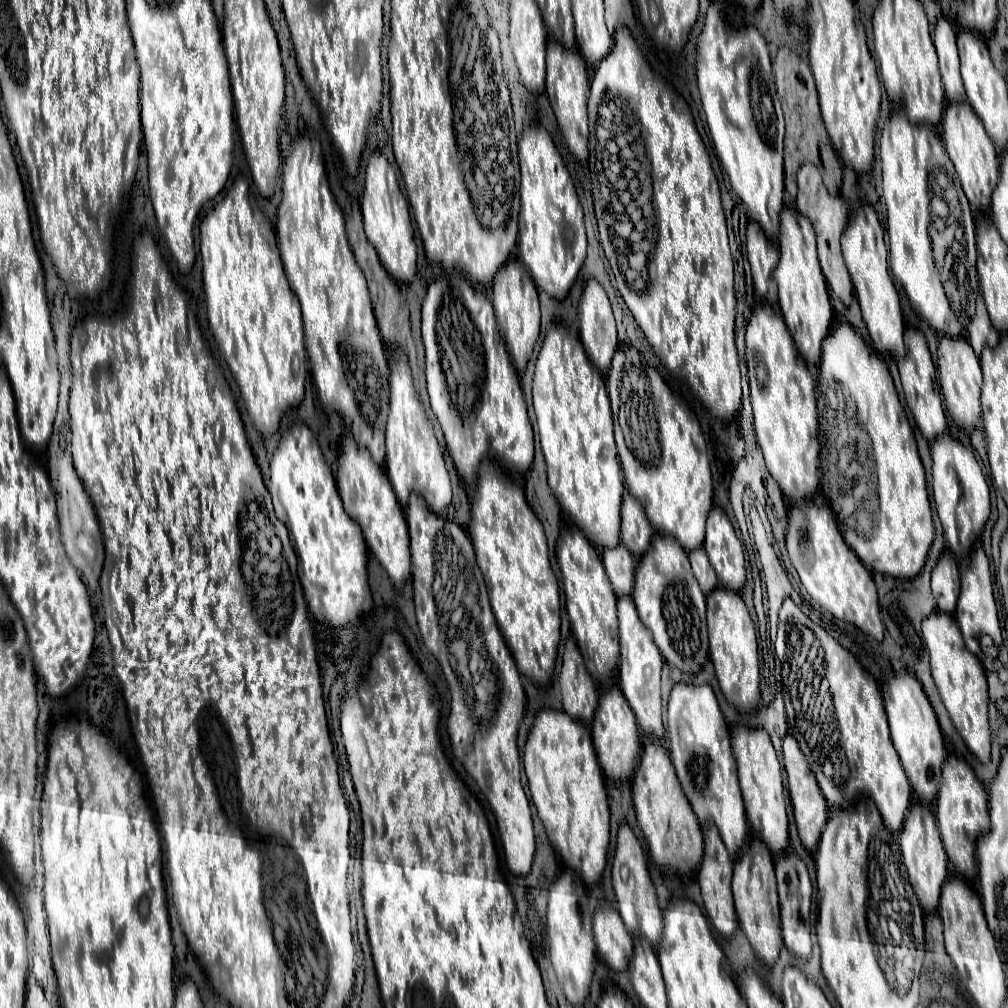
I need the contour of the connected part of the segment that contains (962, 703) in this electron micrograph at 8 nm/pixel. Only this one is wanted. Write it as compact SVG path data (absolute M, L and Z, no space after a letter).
M934 611L930 617L922 621L922 633L924 641L930 653L930 669L936 683L936 689L948 709L948 715L968 745L968 749L976 755L980 763L990 761L990 743L992 743L992 731L988 721L988 691L986 691L986 673L984 667L972 653L966 649L962 641L962 633L954 621L952 615Z

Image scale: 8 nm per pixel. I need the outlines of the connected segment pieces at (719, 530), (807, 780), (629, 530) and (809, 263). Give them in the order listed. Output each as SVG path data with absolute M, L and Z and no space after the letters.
M712 507L706 519L704 549L710 557L720 585L730 591L740 591L746 583L744 551L730 519L720 507Z
M792 735L784 737L784 769L786 769L786 777L788 777L788 791L790 791L790 799L792 799L792 807L794 807L794 819L796 819L800 841L808 851L814 851L818 847L820 833L828 821L828 807L826 807L826 799L820 793L816 777L810 771L810 765Z
M624 491L624 499L622 499L620 541L634 557L642 557L652 541L652 525L648 525L644 509L640 509L640 503L628 491Z
M784 209L780 215L780 261L774 269L774 281L778 283L780 309L794 345L808 365L816 365L822 357L822 341L828 337L832 323L832 305L824 275L816 257L816 239L812 223L796 213L796 209Z

